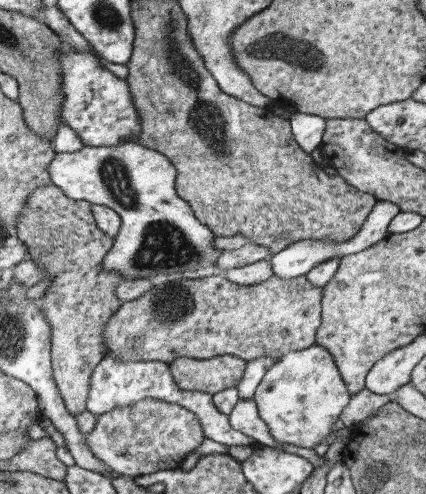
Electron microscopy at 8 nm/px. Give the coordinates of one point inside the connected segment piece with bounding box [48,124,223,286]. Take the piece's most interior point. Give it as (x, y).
(158, 238)

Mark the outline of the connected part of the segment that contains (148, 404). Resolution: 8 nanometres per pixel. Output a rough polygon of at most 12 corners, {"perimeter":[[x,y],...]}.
{"perimeter":[[154,398],[95,418],[85,446],[130,477],[177,469],[200,422]]}

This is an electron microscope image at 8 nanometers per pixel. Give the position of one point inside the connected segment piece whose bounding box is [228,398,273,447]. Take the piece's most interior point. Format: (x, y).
(244, 418)

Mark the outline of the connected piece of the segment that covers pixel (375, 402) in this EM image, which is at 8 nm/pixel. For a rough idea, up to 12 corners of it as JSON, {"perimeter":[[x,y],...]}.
{"perimeter":[[363,387],[339,413],[342,426],[365,422],[394,400]]}

